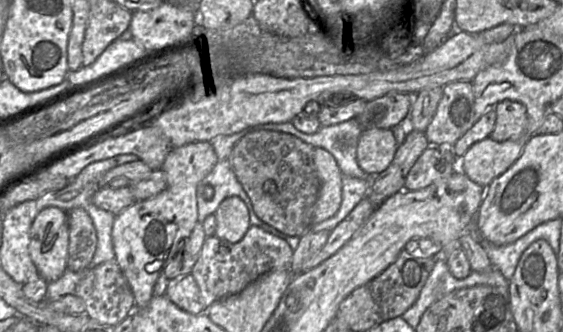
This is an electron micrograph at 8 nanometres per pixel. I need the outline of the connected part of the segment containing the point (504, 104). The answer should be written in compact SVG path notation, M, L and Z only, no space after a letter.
M504 100L494 110L496 122L489 137L497 142L518 139L526 129L526 107L520 102Z

